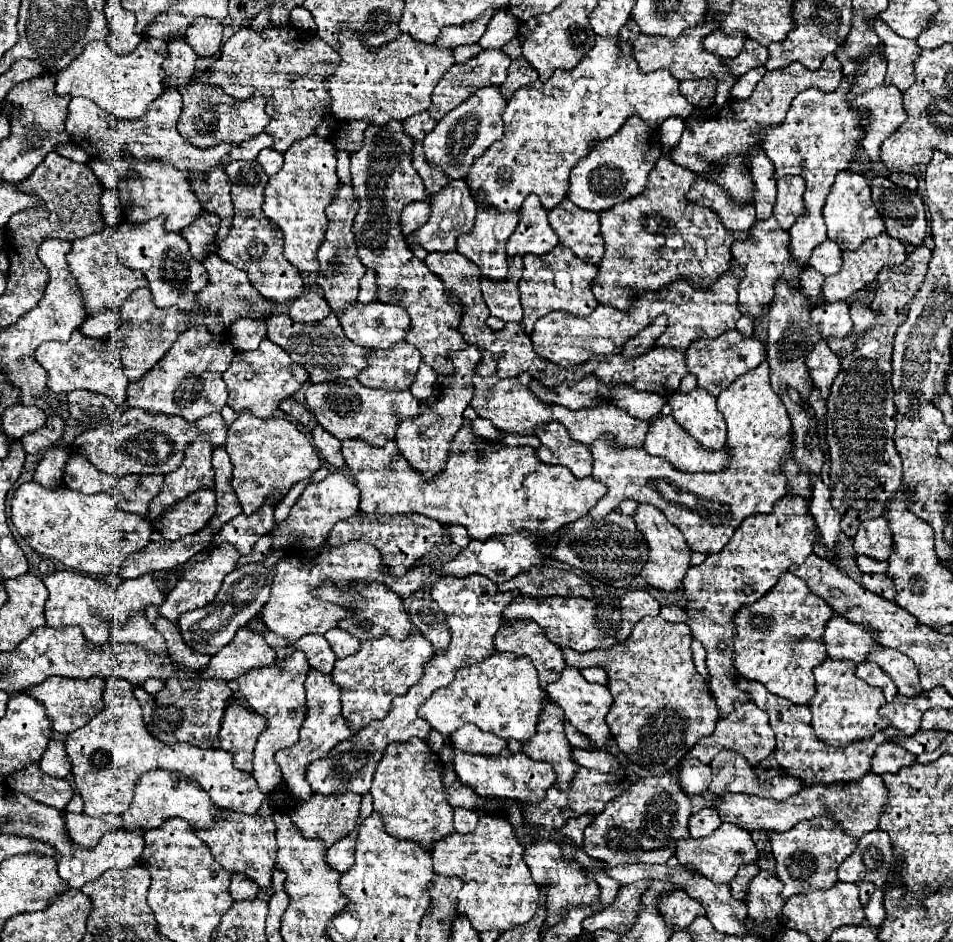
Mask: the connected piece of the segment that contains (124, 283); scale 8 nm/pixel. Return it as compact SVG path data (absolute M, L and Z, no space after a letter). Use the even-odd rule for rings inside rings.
M106 227L102 233L94 233L88 237L80 237L78 241L72 241L72 247L68 253L70 273L74 275L78 287L82 289L88 315L102 311L102 309L120 309L120 305L130 297L130 293L134 289L148 285L142 271L126 269L118 261L116 253L114 253L112 237L114 237L114 231L110 227Z

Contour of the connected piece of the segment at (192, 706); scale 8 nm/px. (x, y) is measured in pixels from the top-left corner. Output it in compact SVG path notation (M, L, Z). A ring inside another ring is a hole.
M172 677L166 681L166 687L154 695L146 693L142 687L134 689L140 705L144 705L144 723L152 737L164 743L186 741L202 749L218 747L218 729L224 715L224 709L232 697L228 681L222 679L178 679Z

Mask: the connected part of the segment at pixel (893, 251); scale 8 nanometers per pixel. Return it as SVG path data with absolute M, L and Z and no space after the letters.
M880 233L874 239L866 239L860 249L856 249L856 251L844 251L842 253L842 271L836 273L836 275L826 277L826 281L822 285L824 299L826 301L848 299L854 291L858 291L864 285L872 283L882 269L894 269L896 265L902 265L902 261L906 261L906 257L908 257L908 251L906 251L904 243L898 241L898 239L892 239L888 233Z

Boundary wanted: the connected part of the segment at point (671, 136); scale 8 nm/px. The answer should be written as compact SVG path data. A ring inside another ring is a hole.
M670 117L666 119L662 125L660 125L660 131L658 131L658 139L664 147L674 147L678 143L678 139L682 137L682 131L684 131L684 121L680 117Z

